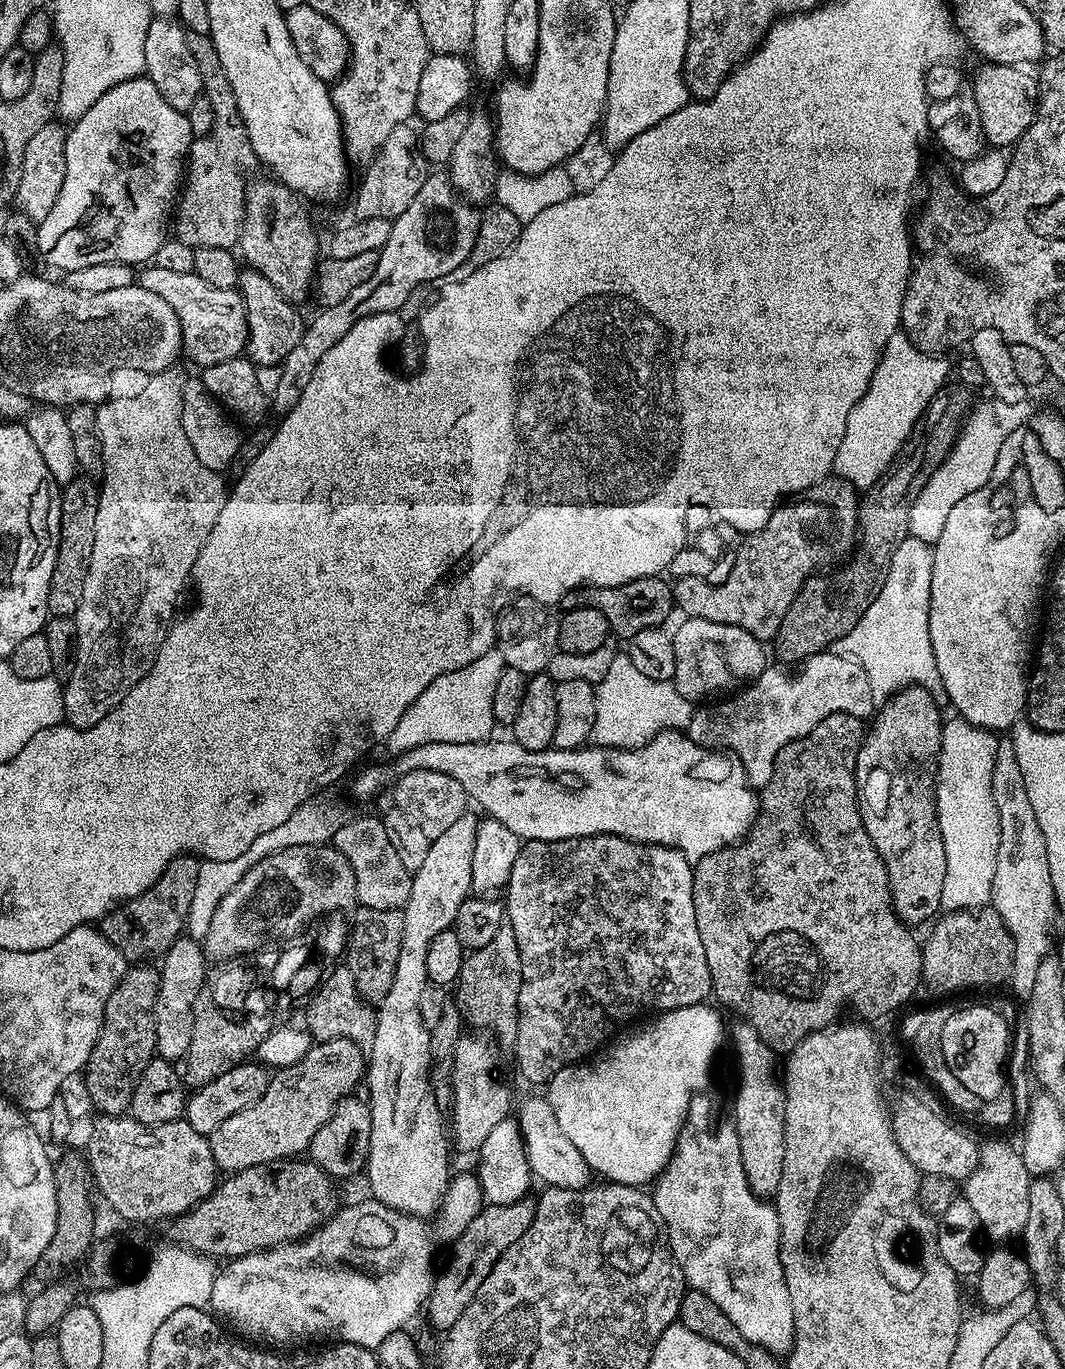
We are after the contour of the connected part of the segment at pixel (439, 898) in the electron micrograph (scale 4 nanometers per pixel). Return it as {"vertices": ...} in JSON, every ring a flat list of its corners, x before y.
{"vertices":[[466,814,458,818,458,822,449,826,443,834,431,837,432,845,422,866,418,866,418,870,412,873,410,898,402,909,402,946,398,950,398,966,394,966,394,982,378,1004,374,1042,366,1052,366,1101,372,1115,366,1177,368,1176,368,1184,372,1187,371,1195,387,1208,413,1218,424,1218,427,1212,432,1214,439,1209,450,1179,450,1136,446,1131,445,1113,432,1093,432,1082,428,1075,430,1030,422,1022,422,1014,418,1014,418,1002,422,998,422,990,426,990,430,982,426,974,426,953,430,950,430,942,434,942,438,934,449,931,455,925,462,902,469,899,473,891,472,863,477,823,477,817]]}

